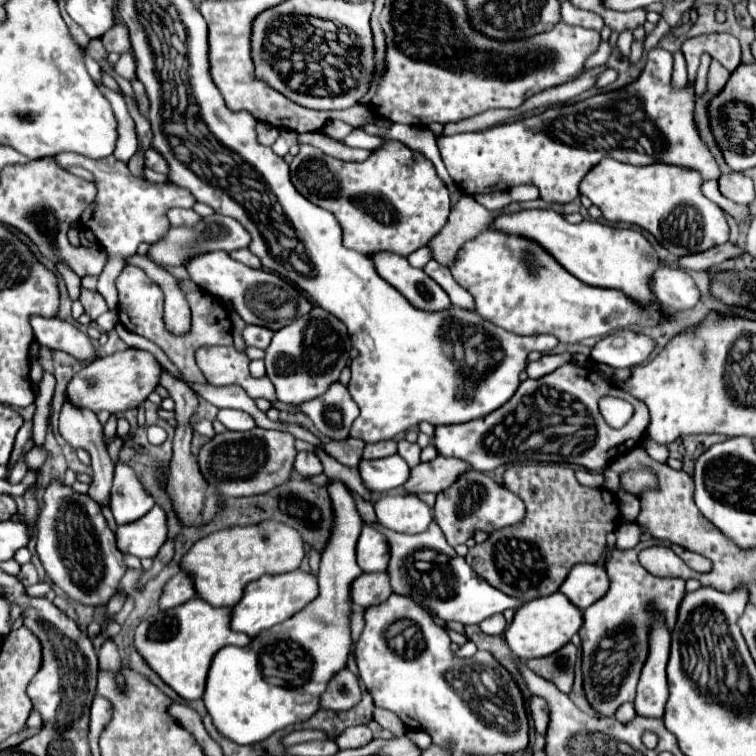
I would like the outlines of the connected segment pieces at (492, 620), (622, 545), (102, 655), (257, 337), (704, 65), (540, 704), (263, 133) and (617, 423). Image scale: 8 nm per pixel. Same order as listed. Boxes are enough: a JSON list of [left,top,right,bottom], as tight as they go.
[[481,615,507,635],[615,521,643,549],[97,639,121,671],[243,325,273,349],[694,55,711,96],[531,697,549,735],[257,123,279,145],[599,396,634,429]]

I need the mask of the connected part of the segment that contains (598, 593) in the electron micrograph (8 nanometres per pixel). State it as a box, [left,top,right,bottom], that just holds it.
[559,565,609,611]

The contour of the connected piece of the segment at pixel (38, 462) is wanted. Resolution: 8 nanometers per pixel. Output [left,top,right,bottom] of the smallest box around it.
[25,446,47,469]

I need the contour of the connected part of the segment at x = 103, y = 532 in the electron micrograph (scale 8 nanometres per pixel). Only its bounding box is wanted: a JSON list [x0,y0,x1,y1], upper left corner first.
[37,483,127,605]

